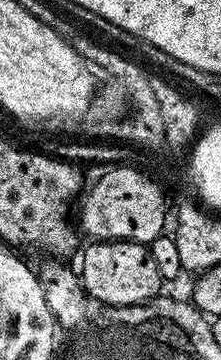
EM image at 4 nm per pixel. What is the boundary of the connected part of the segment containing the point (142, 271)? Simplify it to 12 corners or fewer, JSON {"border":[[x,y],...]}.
{"border":[[91,241],[81,282],[94,302],[134,307],[160,294],[148,244]]}

